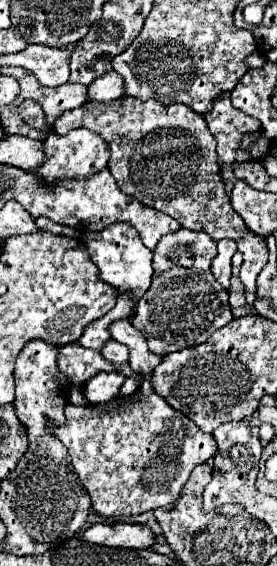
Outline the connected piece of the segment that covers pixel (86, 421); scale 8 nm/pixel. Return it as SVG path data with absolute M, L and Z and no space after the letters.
M115 320L109 324L109 332L115 342L129 348L129 366L145 374L145 382L133 396L119 398L117 402L85 408L67 406L67 422L59 428L49 428L49 432L67 446L73 468L87 488L95 512L105 518L117 518L143 514L175 502L193 468L217 454L217 442L151 390L149 374L161 362L161 356L149 350L139 330L129 320Z

